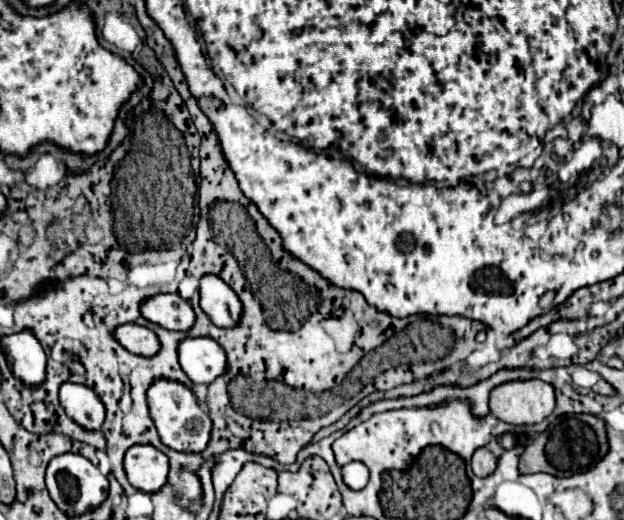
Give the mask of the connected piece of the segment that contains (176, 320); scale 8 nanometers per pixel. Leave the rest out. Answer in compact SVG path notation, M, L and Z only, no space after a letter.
M160 293L142 301L140 313L150 323L172 331L188 331L194 325L194 311L178 293Z

